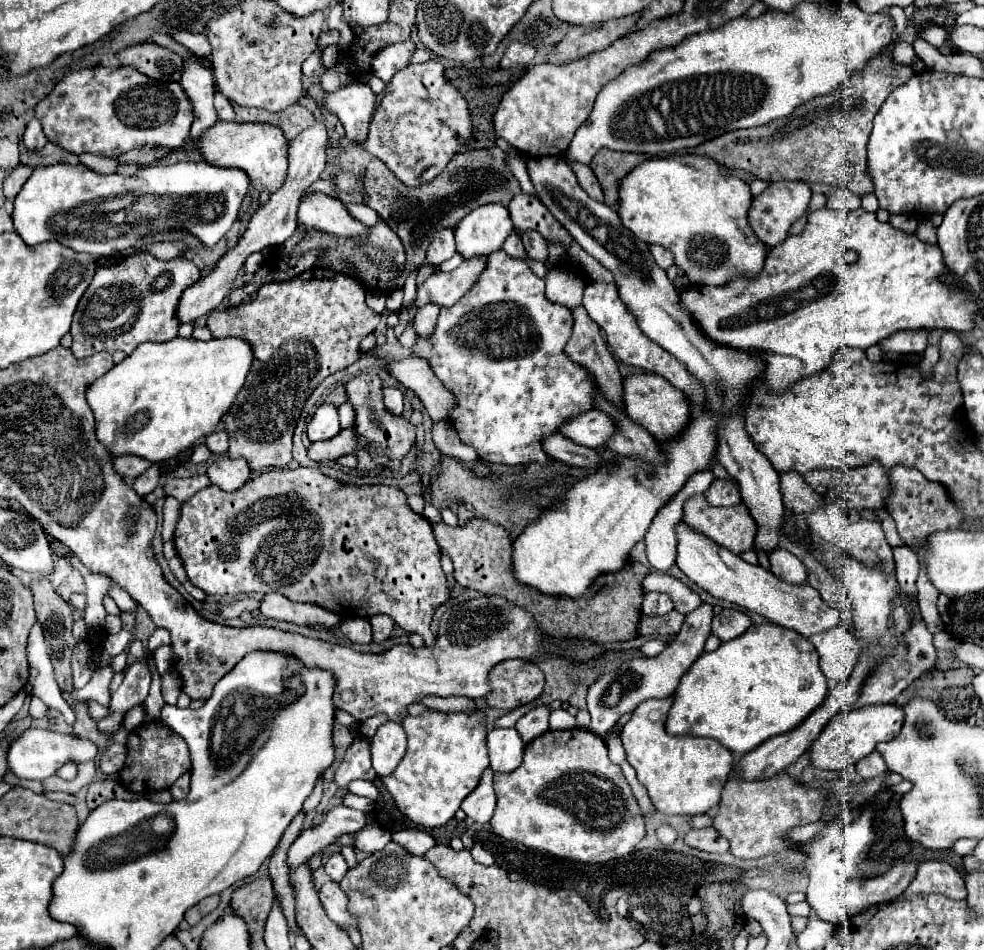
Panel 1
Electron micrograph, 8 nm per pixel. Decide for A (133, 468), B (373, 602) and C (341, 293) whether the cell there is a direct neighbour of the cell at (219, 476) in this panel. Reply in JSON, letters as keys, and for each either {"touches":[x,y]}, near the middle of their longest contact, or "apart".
{"A":"apart","B":{"touches":[228,491]},"C":{"touches":[243,459]}}

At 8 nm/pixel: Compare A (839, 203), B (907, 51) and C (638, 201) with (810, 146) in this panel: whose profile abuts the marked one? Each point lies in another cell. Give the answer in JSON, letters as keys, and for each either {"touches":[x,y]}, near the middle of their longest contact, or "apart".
{"A":{"touches":[849,190]},"B":{"touches":[897,61]},"C":{"touches":[712,160]}}

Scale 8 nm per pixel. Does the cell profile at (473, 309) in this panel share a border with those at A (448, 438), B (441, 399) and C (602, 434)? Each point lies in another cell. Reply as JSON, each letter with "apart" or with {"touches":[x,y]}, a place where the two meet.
{"A":{"touches":[460,439]},"B":{"touches":[437,379]},"C":{"touches":[575,417]}}

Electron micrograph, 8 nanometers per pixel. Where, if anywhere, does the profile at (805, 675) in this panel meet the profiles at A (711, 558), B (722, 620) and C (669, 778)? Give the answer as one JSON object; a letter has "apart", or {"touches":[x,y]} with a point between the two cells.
{"A":{"touches":[789,629]},"B":{"touches":[737,637]},"C":{"touches":[692,735]}}

